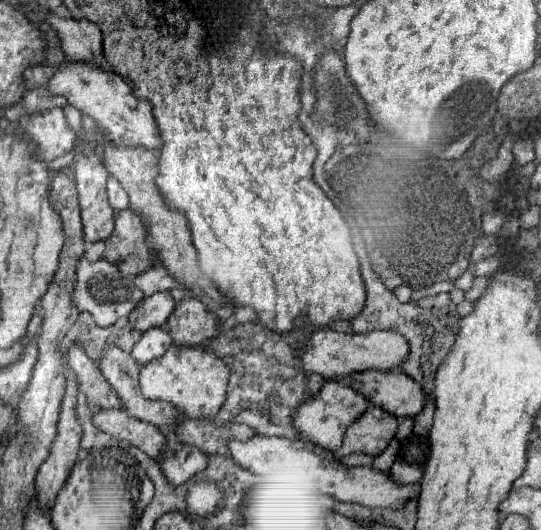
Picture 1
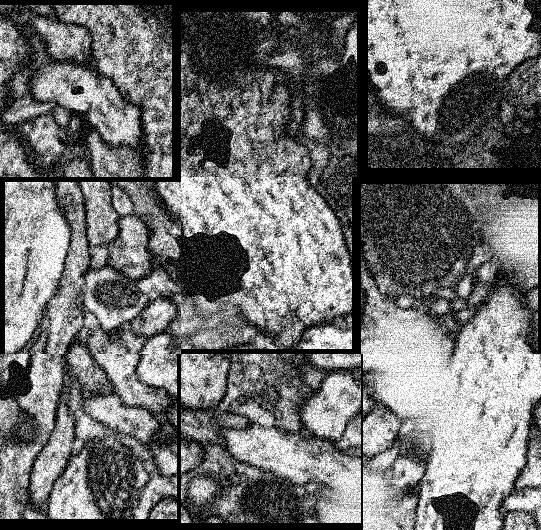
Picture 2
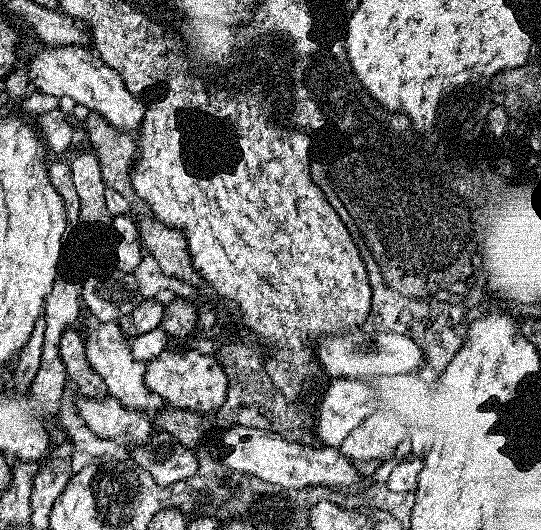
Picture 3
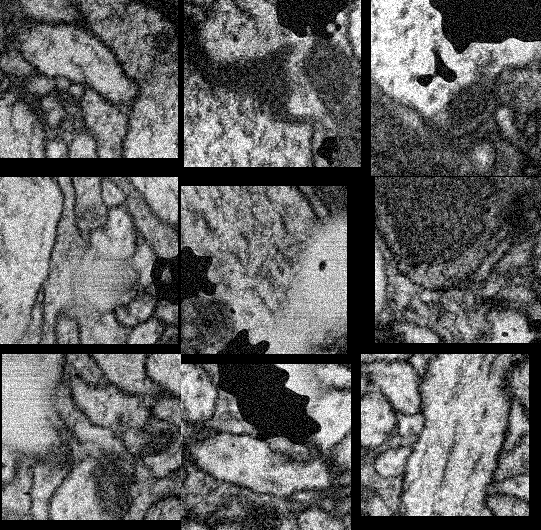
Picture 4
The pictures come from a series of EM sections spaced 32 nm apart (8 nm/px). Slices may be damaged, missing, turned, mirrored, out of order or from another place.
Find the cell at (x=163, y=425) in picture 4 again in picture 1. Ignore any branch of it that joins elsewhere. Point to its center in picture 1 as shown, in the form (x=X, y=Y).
(x=179, y=462)

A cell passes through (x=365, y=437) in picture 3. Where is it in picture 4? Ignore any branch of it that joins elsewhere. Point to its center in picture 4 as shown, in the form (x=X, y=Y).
(x=370, y=422)

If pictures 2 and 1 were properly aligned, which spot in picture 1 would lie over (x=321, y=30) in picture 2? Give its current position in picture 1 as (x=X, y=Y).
(x=325, y=18)

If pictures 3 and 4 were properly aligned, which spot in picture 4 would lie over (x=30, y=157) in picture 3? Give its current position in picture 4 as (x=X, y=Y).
(x=27, y=138)

